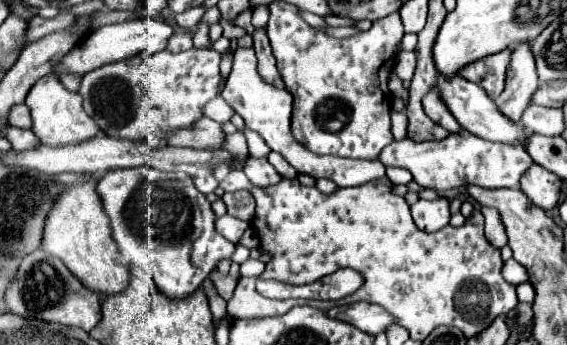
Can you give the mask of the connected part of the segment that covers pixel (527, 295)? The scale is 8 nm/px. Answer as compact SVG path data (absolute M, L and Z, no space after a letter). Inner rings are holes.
M530 282L520 284L520 286L516 288L516 292L518 292L518 300L520 300L520 302L528 302L528 304L534 302L534 286L532 286Z

